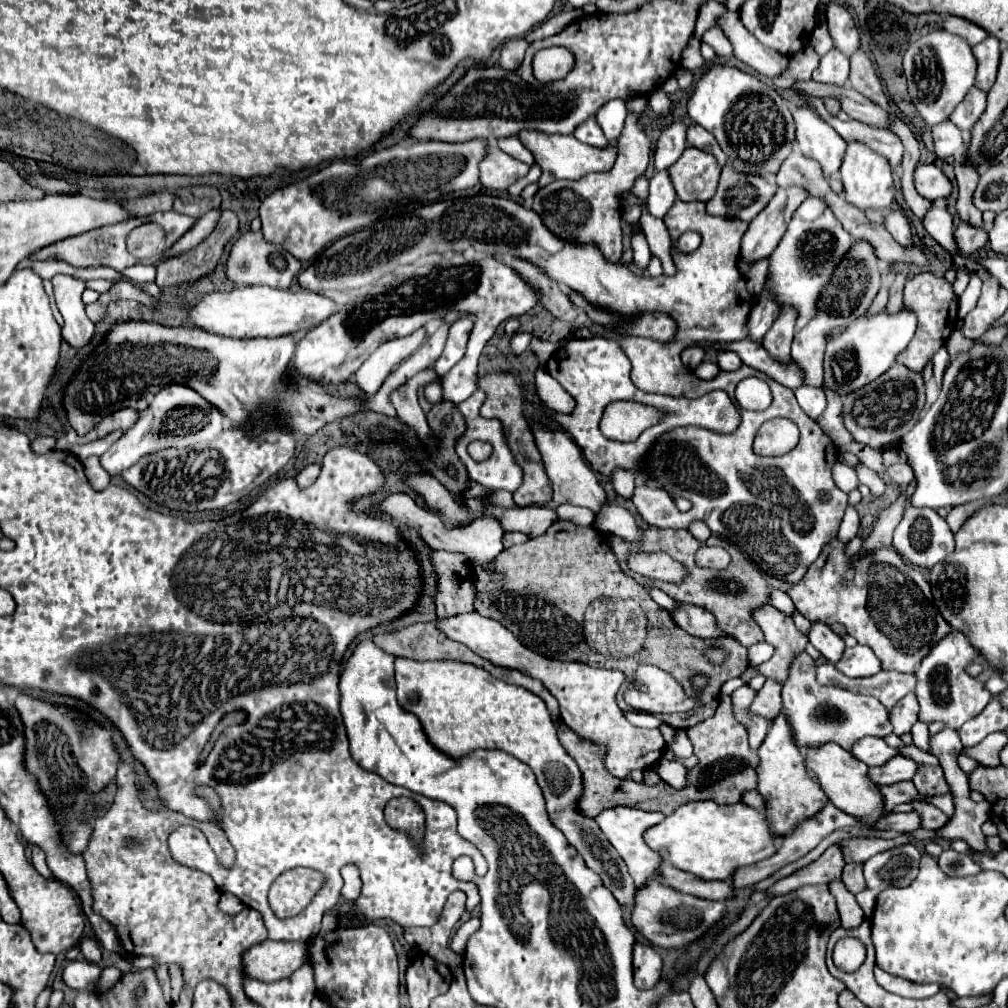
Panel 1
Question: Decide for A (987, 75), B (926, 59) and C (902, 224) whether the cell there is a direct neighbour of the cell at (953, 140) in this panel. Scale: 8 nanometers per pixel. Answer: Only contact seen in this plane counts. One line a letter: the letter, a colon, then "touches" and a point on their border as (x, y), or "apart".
A: apart
B: touches (940, 122)
C: apart

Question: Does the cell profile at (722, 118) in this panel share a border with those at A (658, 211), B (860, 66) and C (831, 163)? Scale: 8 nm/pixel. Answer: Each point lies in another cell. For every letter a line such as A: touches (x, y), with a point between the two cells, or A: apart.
A: apart
B: apart
C: touches (794, 127)

